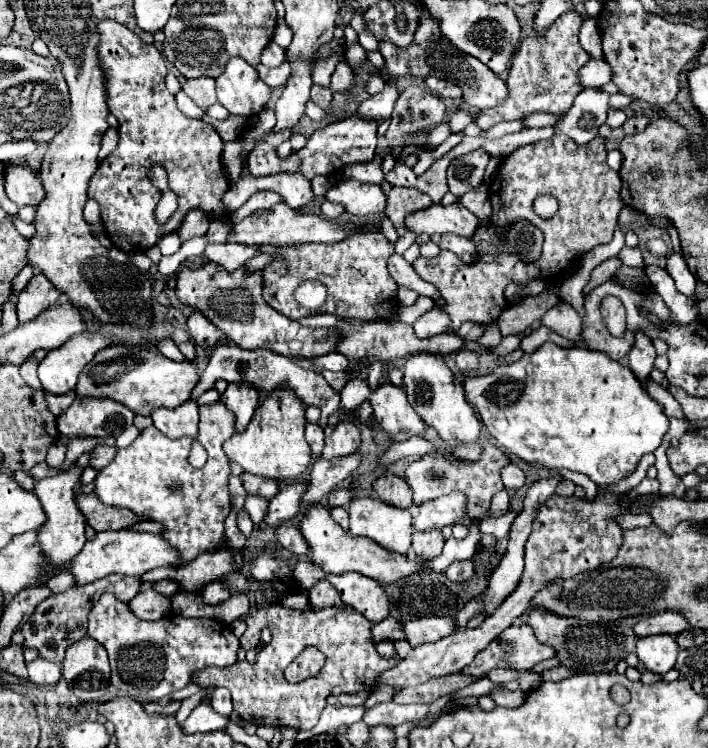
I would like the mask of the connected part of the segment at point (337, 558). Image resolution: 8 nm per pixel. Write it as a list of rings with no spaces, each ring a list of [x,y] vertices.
[[[314,504],[308,514],[300,522],[300,530],[304,538],[308,540],[310,556],[328,574],[344,574],[344,572],[360,572],[372,580],[378,580],[380,584],[396,582],[404,576],[410,576],[414,572],[422,572],[424,564],[418,556],[396,556],[396,552],[388,552],[386,548],[380,548],[374,540],[368,538],[354,538],[350,532],[342,530],[332,518],[330,510],[322,504]]]

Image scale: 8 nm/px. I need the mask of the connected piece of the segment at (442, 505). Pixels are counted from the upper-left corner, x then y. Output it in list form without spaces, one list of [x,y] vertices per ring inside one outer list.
[[[452,492],[448,496],[430,500],[428,504],[418,506],[418,514],[414,518],[414,528],[420,532],[438,530],[446,524],[456,524],[466,516],[466,498],[460,492]]]

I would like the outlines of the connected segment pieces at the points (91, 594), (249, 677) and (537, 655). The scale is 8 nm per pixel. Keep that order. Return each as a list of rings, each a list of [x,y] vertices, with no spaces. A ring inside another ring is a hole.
[[[110,574],[106,578],[100,578],[96,582],[90,582],[86,586],[72,586],[66,592],[58,592],[52,594],[50,598],[46,598],[36,612],[28,618],[28,622],[22,626],[22,634],[24,634],[24,648],[38,648],[40,656],[62,664],[64,660],[64,652],[66,648],[74,642],[86,636],[86,628],[88,628],[88,612],[90,608],[98,602],[98,598],[104,592],[114,592],[118,596],[118,600],[122,602],[130,602],[138,592],[140,592],[140,578],[138,576],[120,576],[120,574]]]
[[[276,604],[250,612],[246,616],[246,625],[246,632],[239,638],[241,647],[246,651],[256,647],[262,628],[270,628],[272,632],[272,640],[258,654],[258,664],[250,666],[248,662],[236,662],[228,668],[202,668],[200,672],[192,674],[192,682],[200,688],[228,688],[232,692],[232,702],[238,716],[246,722],[254,722],[256,726],[264,724],[276,728],[290,726],[296,730],[310,730],[316,726],[334,686],[340,686],[346,694],[374,692],[380,674],[400,662],[400,656],[388,660],[376,652],[370,632],[372,624],[358,612],[352,612],[348,606],[344,610],[324,608],[318,612],[294,612]],[[308,646],[318,648],[326,656],[326,664],[320,674],[304,682],[290,684],[284,678],[284,670]]]
[[[528,624],[510,626],[486,650],[476,654],[474,662],[464,668],[464,674],[486,676],[492,668],[512,668],[524,672],[552,656],[554,650],[540,644]]]

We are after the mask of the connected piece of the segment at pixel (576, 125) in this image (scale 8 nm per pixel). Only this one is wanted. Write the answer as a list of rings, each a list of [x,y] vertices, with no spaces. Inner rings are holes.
[[[584,88],[576,96],[574,106],[554,124],[556,132],[568,134],[576,144],[588,144],[598,136],[598,128],[606,122],[608,98],[610,96],[600,88]]]

